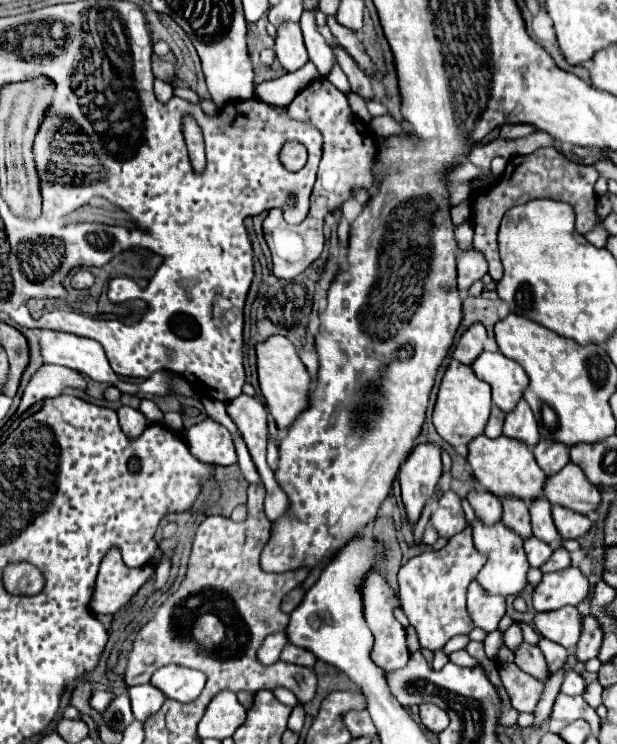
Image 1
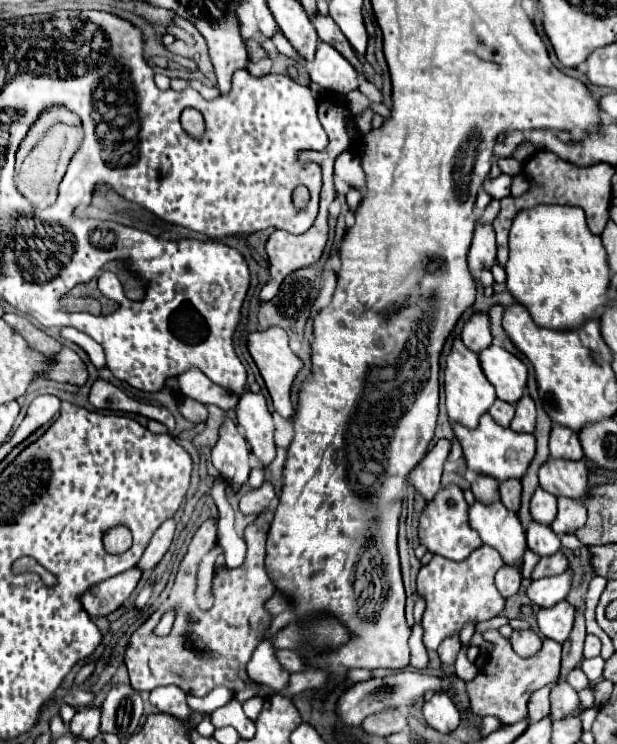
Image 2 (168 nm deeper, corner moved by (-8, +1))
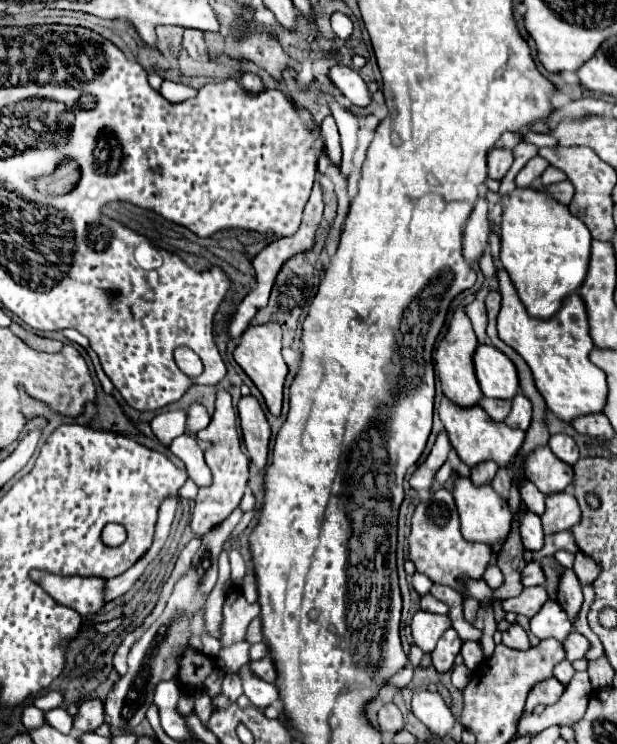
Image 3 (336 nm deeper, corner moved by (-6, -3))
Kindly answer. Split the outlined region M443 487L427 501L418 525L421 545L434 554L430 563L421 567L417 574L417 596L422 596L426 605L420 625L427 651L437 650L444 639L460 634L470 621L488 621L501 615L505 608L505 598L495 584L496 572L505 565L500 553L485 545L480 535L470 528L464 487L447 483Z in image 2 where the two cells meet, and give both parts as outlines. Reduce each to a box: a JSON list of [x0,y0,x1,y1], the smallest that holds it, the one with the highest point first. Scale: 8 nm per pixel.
[[419,483,485,561],[417,544,505,651]]

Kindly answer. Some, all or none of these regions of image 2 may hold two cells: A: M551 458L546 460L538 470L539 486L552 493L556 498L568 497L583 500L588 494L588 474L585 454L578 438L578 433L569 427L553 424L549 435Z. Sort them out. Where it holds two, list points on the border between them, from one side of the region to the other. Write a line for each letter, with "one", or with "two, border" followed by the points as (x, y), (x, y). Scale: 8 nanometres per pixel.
A: two, border (551, 458), (568, 458), (584, 459)

